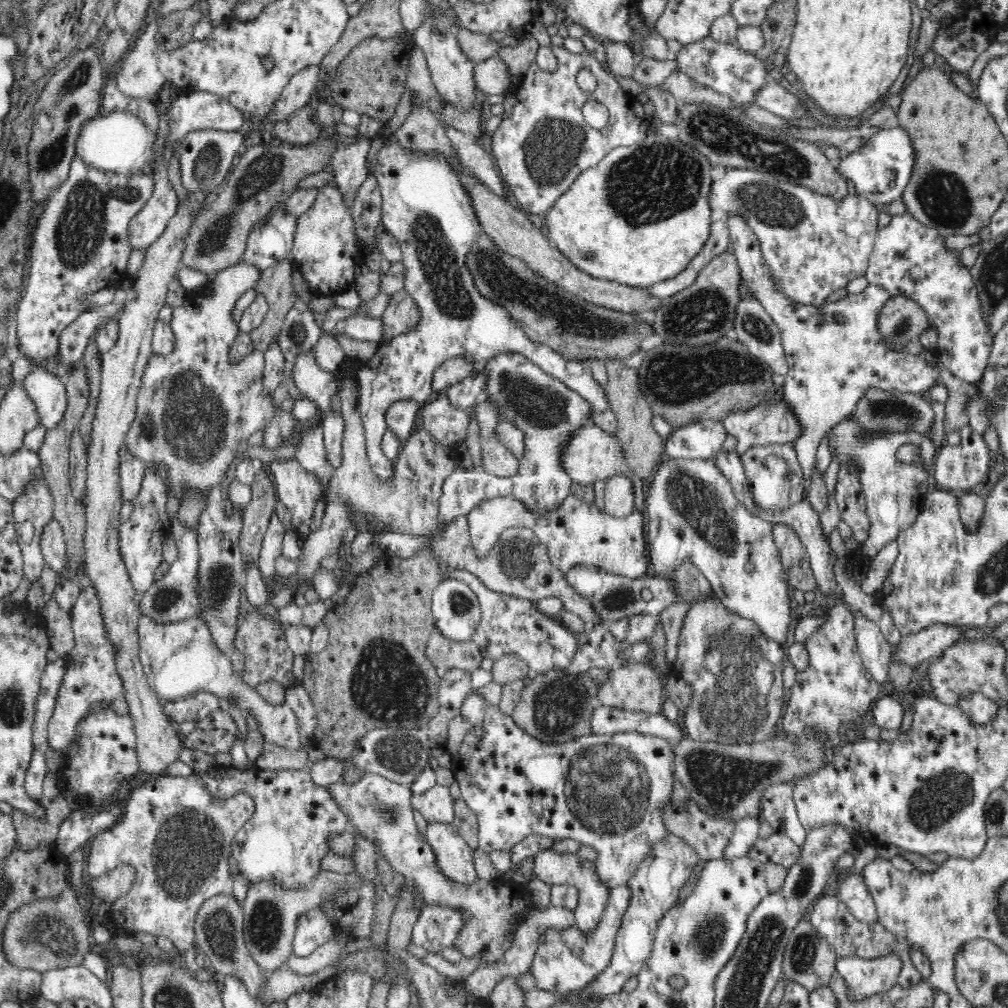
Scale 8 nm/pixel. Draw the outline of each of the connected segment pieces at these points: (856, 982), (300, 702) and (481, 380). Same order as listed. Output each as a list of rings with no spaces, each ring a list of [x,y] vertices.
[[[896,951],[873,959],[837,957],[835,964],[835,970],[846,982],[850,1001],[862,1001],[897,986],[901,968],[902,957]]]
[[[297,684],[285,690],[285,702],[292,708],[298,719],[302,744],[310,746],[317,720],[316,711],[308,693],[304,687]]]
[[[474,370],[471,376],[449,387],[444,394],[453,407],[470,412],[479,398],[482,402],[492,405],[492,402],[488,400],[488,396],[486,396],[486,382],[488,382],[486,370]]]

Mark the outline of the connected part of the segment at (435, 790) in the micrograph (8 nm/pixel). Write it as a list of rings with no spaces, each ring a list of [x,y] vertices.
[[[435,785],[424,794],[414,795],[412,798],[412,810],[420,812],[424,820],[428,822],[444,822],[451,824],[455,818],[455,801],[452,799],[451,791],[446,786]]]

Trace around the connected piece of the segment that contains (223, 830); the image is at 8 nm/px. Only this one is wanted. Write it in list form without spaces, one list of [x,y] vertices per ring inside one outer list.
[[[168,774],[162,776],[140,776],[136,779],[136,790],[129,796],[129,800],[124,806],[124,814],[114,826],[106,828],[104,831],[100,831],[95,834],[95,838],[90,838],[90,854],[88,854],[88,874],[92,877],[99,877],[111,870],[114,870],[117,866],[124,864],[131,864],[136,869],[135,879],[132,884],[132,888],[127,892],[126,895],[118,897],[112,903],[112,916],[114,916],[114,922],[120,924],[120,928],[124,928],[126,932],[135,932],[135,934],[151,934],[152,936],[166,936],[172,940],[175,945],[173,952],[177,957],[182,960],[189,959],[191,953],[195,950],[196,935],[194,935],[194,928],[197,918],[197,913],[200,908],[204,905],[204,902],[208,898],[218,894],[231,894],[232,891],[232,880],[230,877],[230,859],[231,859],[231,846],[234,836],[240,830],[242,826],[246,825],[246,822],[250,821],[251,817],[254,817],[255,803],[253,799],[243,792],[232,798],[213,798],[210,796],[210,792],[203,785],[203,782],[193,774],[188,777],[172,777]]]

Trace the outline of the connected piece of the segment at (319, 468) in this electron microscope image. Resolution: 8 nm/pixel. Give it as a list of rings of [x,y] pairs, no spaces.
[[[318,424],[318,427],[314,428],[314,430],[304,432],[302,438],[300,438],[300,445],[295,458],[306,470],[315,474],[320,486],[323,488],[325,499],[328,501],[330,478],[333,477],[335,468],[329,462],[329,458],[326,457],[327,451],[323,438],[322,424]]]

